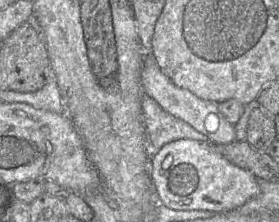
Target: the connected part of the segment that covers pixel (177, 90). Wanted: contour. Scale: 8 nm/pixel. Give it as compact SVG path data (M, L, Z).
M144 52L141 71L142 94L154 99L160 107L174 117L181 119L205 135L211 144L229 144L236 141L235 126L230 124L219 111L218 104L198 98L187 89L176 86L160 70L152 54Z

